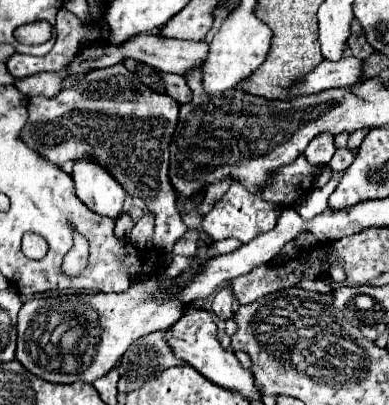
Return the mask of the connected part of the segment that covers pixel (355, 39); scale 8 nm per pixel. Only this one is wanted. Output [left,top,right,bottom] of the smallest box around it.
[349,19,373,59]

